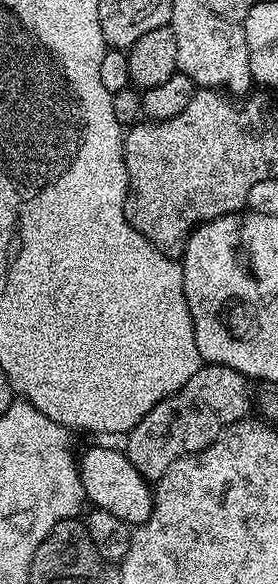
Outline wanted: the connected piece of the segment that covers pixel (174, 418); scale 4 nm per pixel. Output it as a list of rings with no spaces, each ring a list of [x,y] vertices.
[[[200,364],[197,375],[183,389],[153,406],[141,423],[127,432],[125,452],[129,463],[141,471],[147,482],[159,481],[177,459],[209,447],[228,425],[248,420],[250,409],[253,409],[253,385],[245,374],[233,371],[233,367]]]

